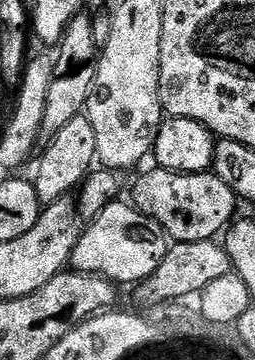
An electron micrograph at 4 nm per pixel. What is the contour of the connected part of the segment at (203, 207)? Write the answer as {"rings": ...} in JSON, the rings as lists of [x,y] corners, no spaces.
{"rings":[[[151,167],[135,185],[133,204],[146,217],[161,223],[172,242],[197,243],[216,240],[232,224],[237,198],[229,183],[221,183],[214,171],[178,173]]]}

